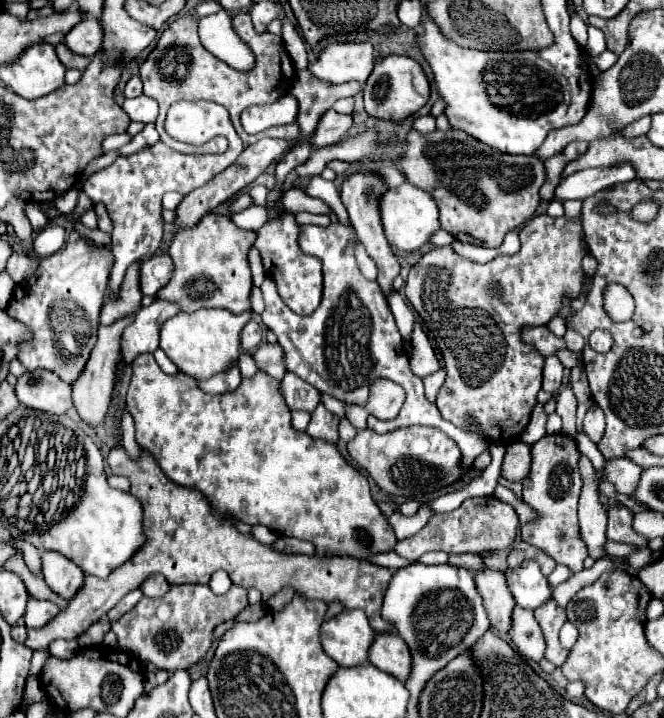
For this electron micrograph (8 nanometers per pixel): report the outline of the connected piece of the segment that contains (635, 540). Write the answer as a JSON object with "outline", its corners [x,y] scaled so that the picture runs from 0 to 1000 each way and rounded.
{"outline":[[[934,702],[919,705],[913,747],[916,752],[925,752],[925,755],[943,755],[943,758],[958,758],[964,763],[973,763],[976,755],[952,738],[952,721],[955,721],[955,713],[946,710],[943,705],[934,705]]]}

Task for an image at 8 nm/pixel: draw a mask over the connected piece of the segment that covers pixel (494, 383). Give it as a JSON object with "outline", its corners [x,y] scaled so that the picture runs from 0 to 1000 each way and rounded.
{"outline":[[[816,298],[816,301],[804,301],[786,320],[783,320],[783,334],[786,334],[786,345],[783,351],[777,351],[774,357],[747,357],[744,362],[732,365],[732,368],[720,368],[720,365],[711,365],[711,362],[702,362],[702,359],[693,359],[690,354],[684,354],[678,348],[678,343],[666,343],[666,345],[651,345],[648,351],[642,351],[620,373],[617,373],[617,382],[614,382],[614,390],[611,390],[611,398],[608,398],[608,409],[614,415],[614,421],[623,426],[623,432],[633,437],[639,454],[645,457],[645,465],[654,471],[660,487],[666,490],[666,499],[669,499],[669,510],[672,510],[672,532],[669,538],[663,540],[660,546],[660,557],[657,557],[657,565],[666,577],[666,582],[684,588],[687,593],[702,593],[702,577],[711,577],[717,585],[720,585],[720,593],[723,599],[732,604],[732,610],[738,610],[741,616],[777,616],[783,610],[783,602],[792,596],[795,585],[798,585],[798,574],[801,568],[807,565],[807,549],[816,538],[816,513],[819,513],[819,499],[801,485],[801,482],[792,482],[789,476],[783,476],[783,457],[786,454],[822,454],[834,440],[837,435],[843,432],[846,426],[846,412],[855,409],[858,415],[870,415],[873,404],[877,404],[877,390],[880,390],[880,379],[877,379],[877,359],[886,354],[886,345],[883,345],[883,337],[880,337],[880,323],[877,323],[877,315],[873,315],[873,304],[870,306],[855,306],[855,304],[828,304],[825,298]]]}

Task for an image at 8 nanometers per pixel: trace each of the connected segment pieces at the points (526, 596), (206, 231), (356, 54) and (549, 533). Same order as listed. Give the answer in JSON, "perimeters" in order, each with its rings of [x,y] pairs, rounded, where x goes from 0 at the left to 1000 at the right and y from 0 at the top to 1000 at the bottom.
{"perimeters":[[[[792,780],[780,791],[765,791],[759,799],[777,841],[792,850],[807,850],[831,830],[831,819],[804,780]]],[[[319,295],[310,298],[298,315],[268,320],[253,348],[265,376],[259,390],[238,407],[238,412],[268,421],[277,435],[292,435],[301,429],[337,429],[349,437],[364,437],[377,429],[380,384],[370,354],[383,334],[383,323],[364,320],[352,315],[343,301]]],[[[497,58],[464,97],[491,114],[515,117],[527,111],[551,114],[563,95],[563,67],[557,58]]],[[[819,607],[801,621],[801,652],[798,660],[786,669],[786,696],[810,716],[807,724],[798,724],[783,733],[786,752],[813,763],[840,786],[849,786],[861,797],[880,794],[880,777],[886,774],[886,763],[873,749],[870,735],[870,694],[877,680],[877,666],[870,657],[870,624],[867,618],[849,607]]]]}

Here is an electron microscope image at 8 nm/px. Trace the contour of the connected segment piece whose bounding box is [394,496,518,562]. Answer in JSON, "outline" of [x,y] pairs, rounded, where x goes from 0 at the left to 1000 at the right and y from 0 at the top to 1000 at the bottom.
{"outline":[[[729,691],[729,694],[705,694],[693,702],[693,708],[672,713],[672,716],[657,716],[648,721],[648,727],[623,747],[599,755],[593,760],[593,769],[617,783],[627,783],[636,772],[651,769],[651,766],[666,766],[666,769],[732,769],[732,766],[759,766],[774,755],[780,738],[780,716],[768,702],[753,699],[744,691]]]}

